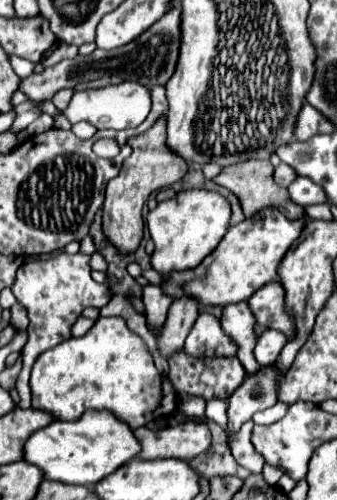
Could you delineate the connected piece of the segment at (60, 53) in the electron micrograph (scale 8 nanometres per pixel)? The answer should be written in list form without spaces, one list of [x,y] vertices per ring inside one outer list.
[[[56,41],[56,44],[44,54],[42,64],[44,64],[44,68],[48,68],[48,66],[58,64],[58,62],[64,60],[64,58],[74,58],[76,54],[78,54],[78,48],[76,48],[76,46],[68,46],[68,44],[64,44],[64,42]]]

